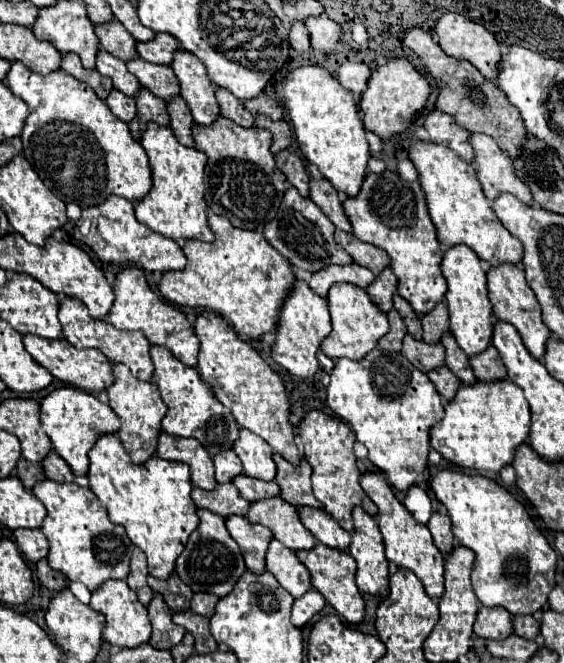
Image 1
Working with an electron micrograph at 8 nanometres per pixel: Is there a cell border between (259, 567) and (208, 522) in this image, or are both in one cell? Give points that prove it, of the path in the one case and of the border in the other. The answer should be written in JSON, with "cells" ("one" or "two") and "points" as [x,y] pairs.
{"cells":"two","points":[[225,518],[227,531],[229,531],[229,535],[235,539],[237,545],[241,548],[246,568]]}

